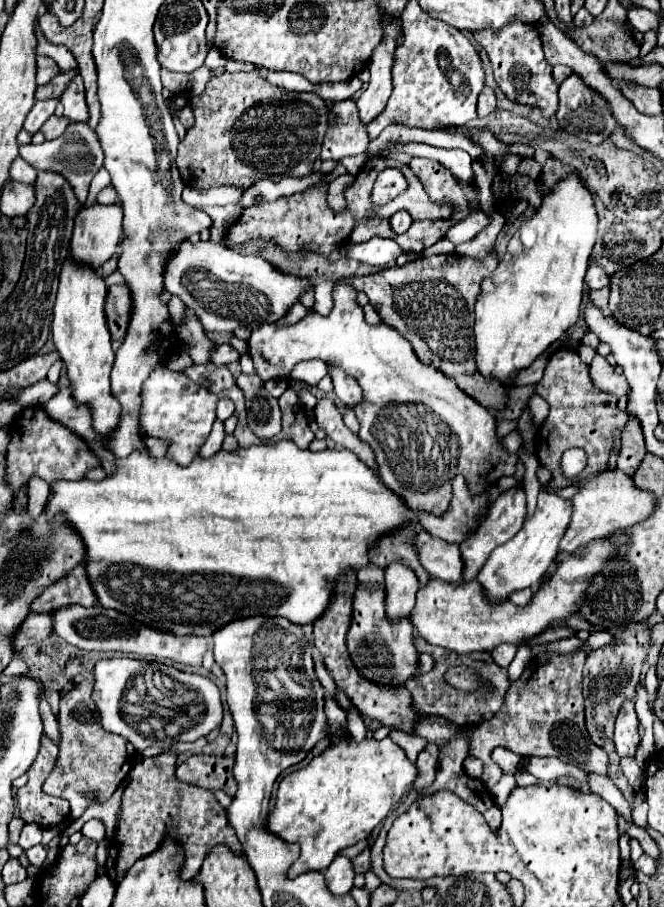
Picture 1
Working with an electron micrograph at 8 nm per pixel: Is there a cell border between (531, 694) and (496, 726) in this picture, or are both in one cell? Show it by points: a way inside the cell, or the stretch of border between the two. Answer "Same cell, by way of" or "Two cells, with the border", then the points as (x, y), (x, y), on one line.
Same cell, by way of (526, 712)

